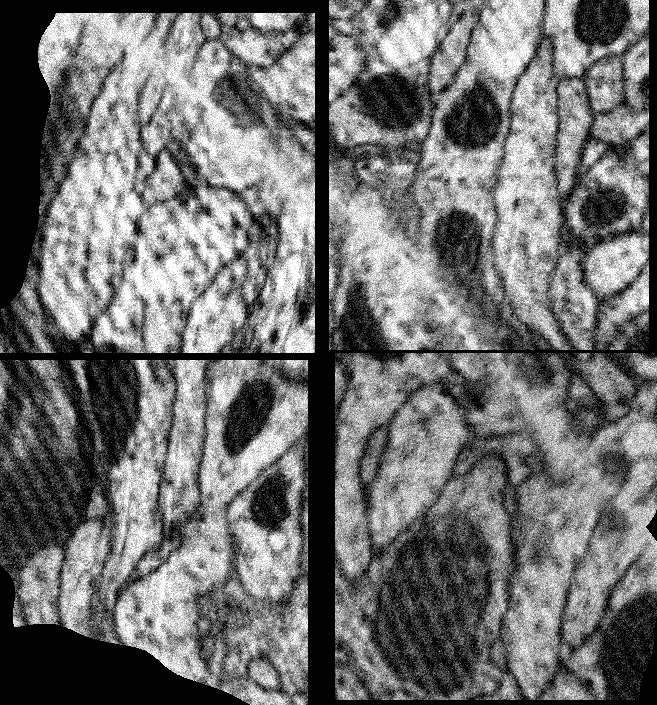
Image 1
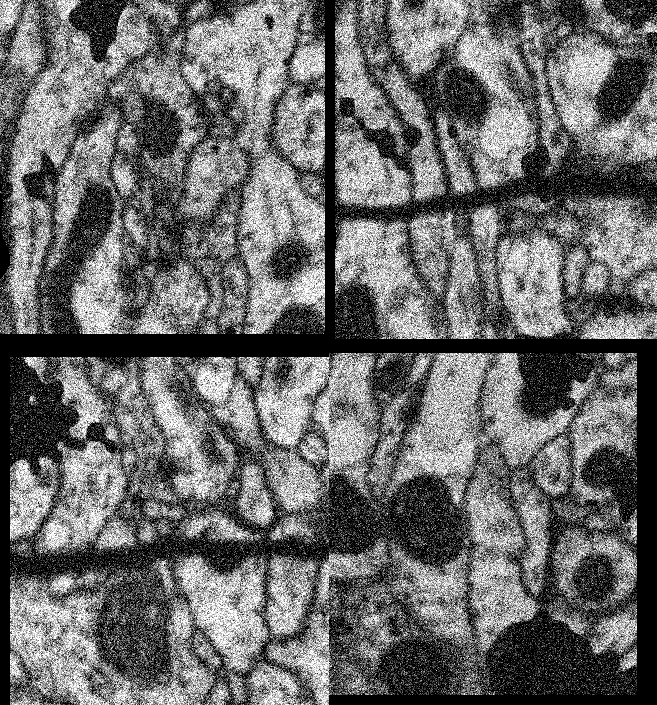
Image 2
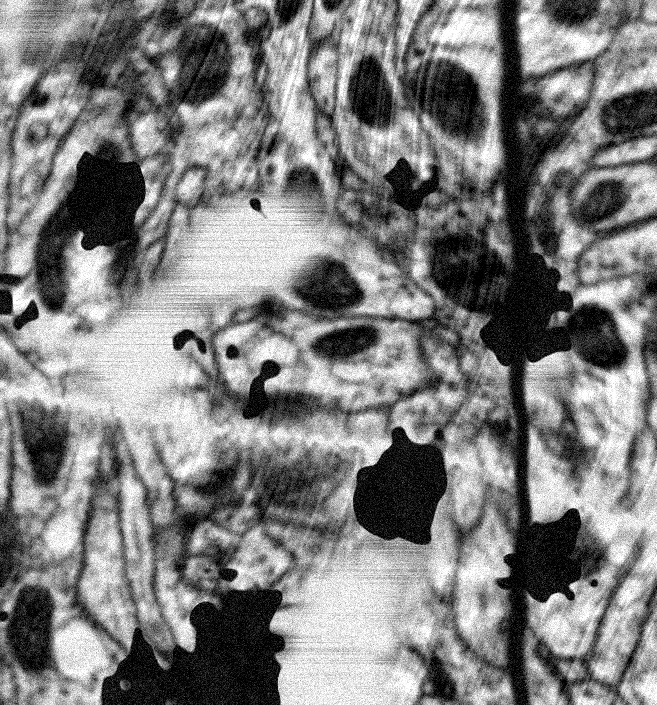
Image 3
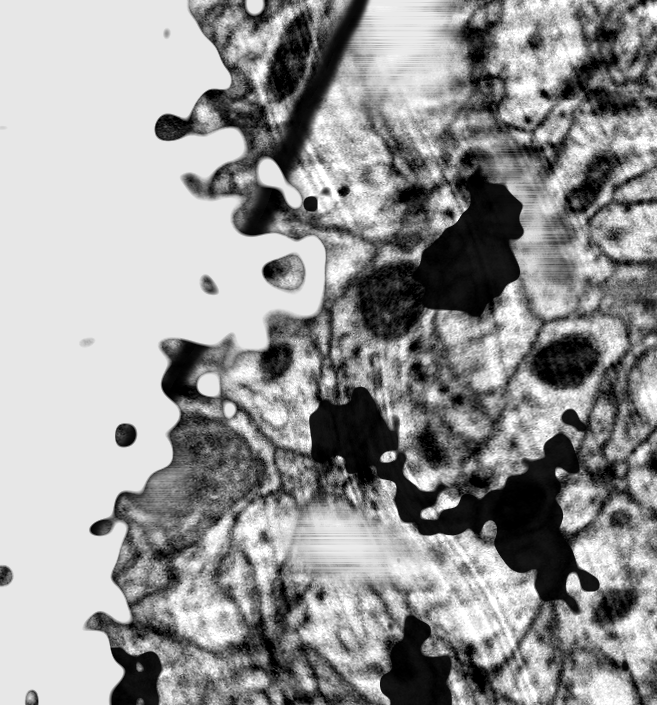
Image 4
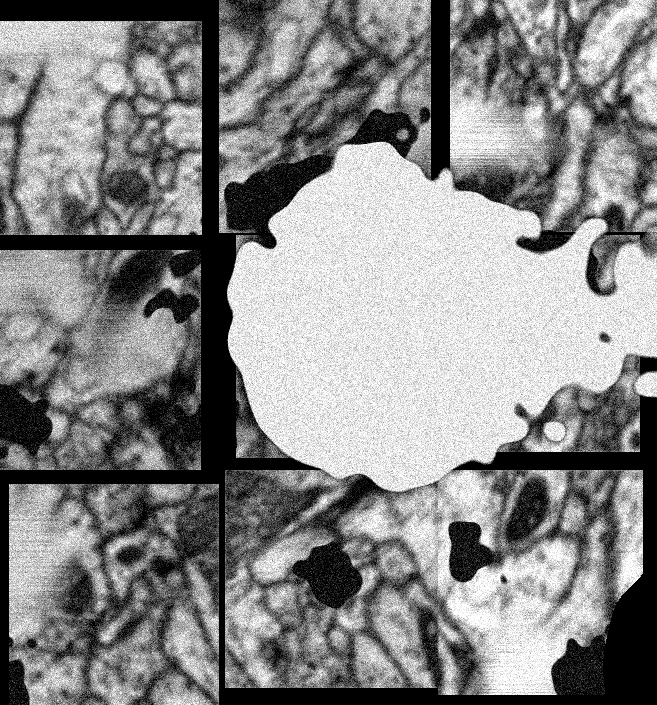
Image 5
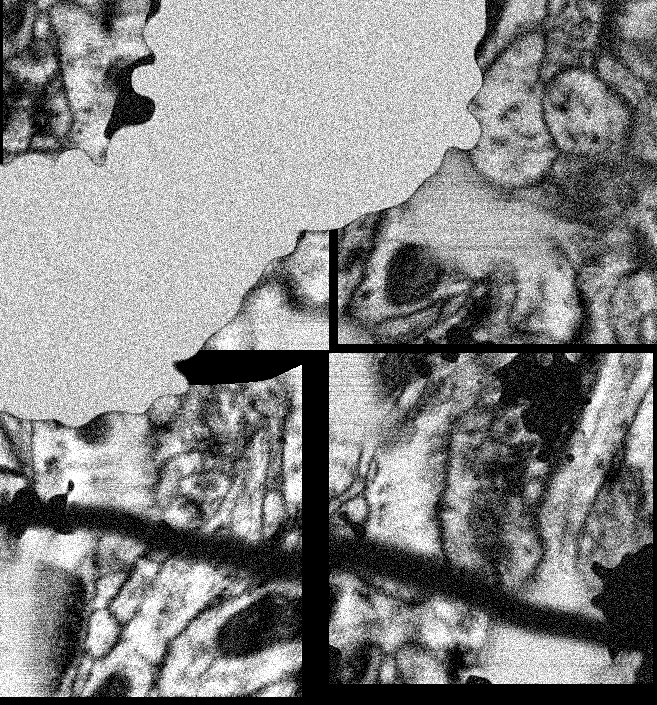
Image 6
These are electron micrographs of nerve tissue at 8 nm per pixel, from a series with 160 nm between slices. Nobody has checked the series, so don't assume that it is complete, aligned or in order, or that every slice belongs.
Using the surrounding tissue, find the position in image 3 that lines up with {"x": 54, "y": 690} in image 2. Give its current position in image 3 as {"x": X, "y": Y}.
{"x": 433, "y": 677}

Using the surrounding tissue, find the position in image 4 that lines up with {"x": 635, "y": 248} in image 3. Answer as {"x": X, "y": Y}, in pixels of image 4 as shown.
{"x": 643, "y": 281}

